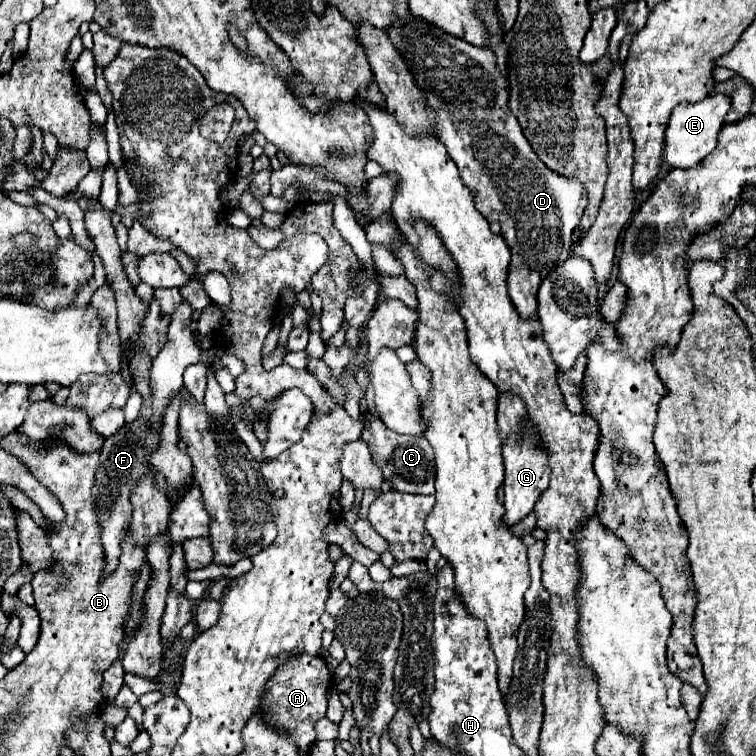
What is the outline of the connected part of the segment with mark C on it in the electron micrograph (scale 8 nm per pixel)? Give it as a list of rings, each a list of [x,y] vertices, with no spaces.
[[[378,418],[370,420],[372,426],[362,432],[362,440],[370,446],[374,464],[382,470],[384,480],[392,490],[412,492],[412,494],[434,494],[434,450],[424,436],[402,436],[386,428]]]

